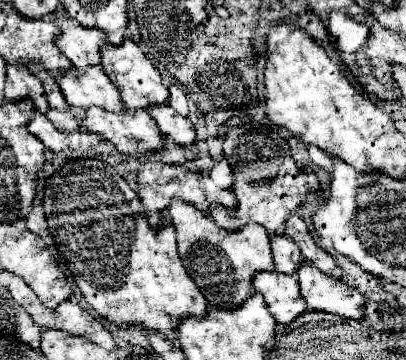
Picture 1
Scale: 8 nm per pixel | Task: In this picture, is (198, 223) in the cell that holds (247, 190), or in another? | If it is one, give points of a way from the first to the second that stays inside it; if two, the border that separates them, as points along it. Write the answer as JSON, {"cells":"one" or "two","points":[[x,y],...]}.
{"cells":"two","points":[[209,215],[209,219],[214,220],[224,230],[236,231],[237,229],[242,229],[245,225],[254,223],[263,226],[271,235]]}

